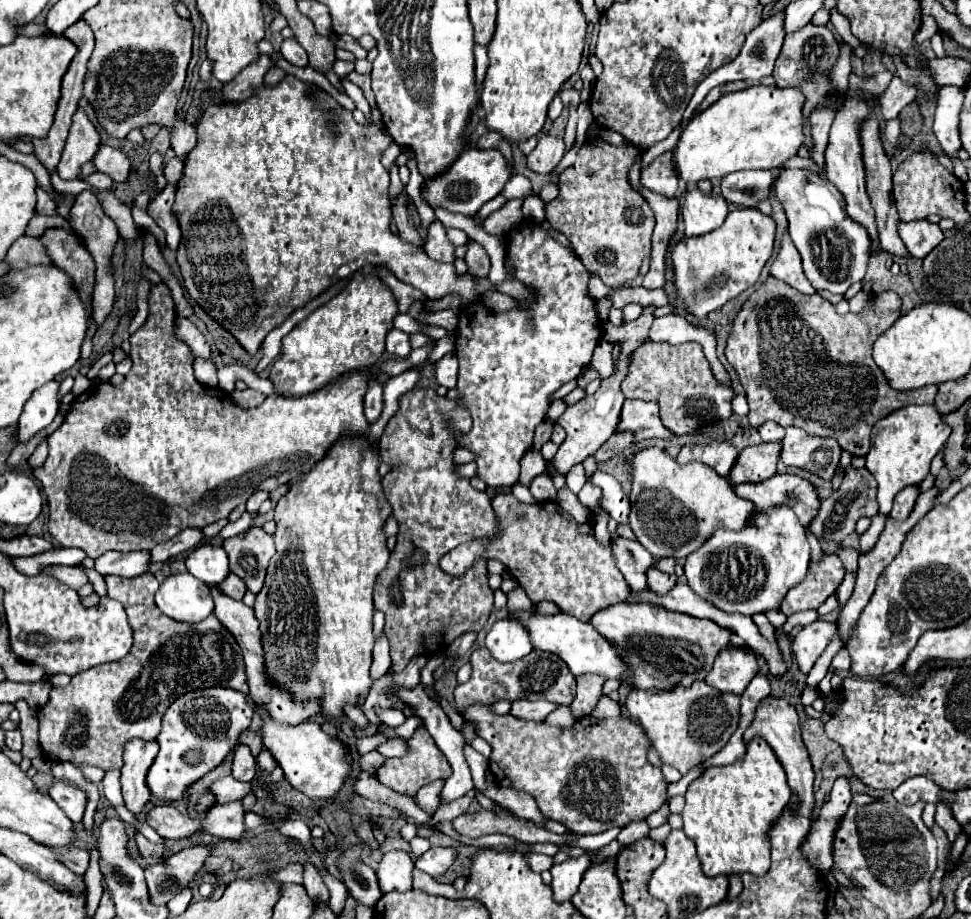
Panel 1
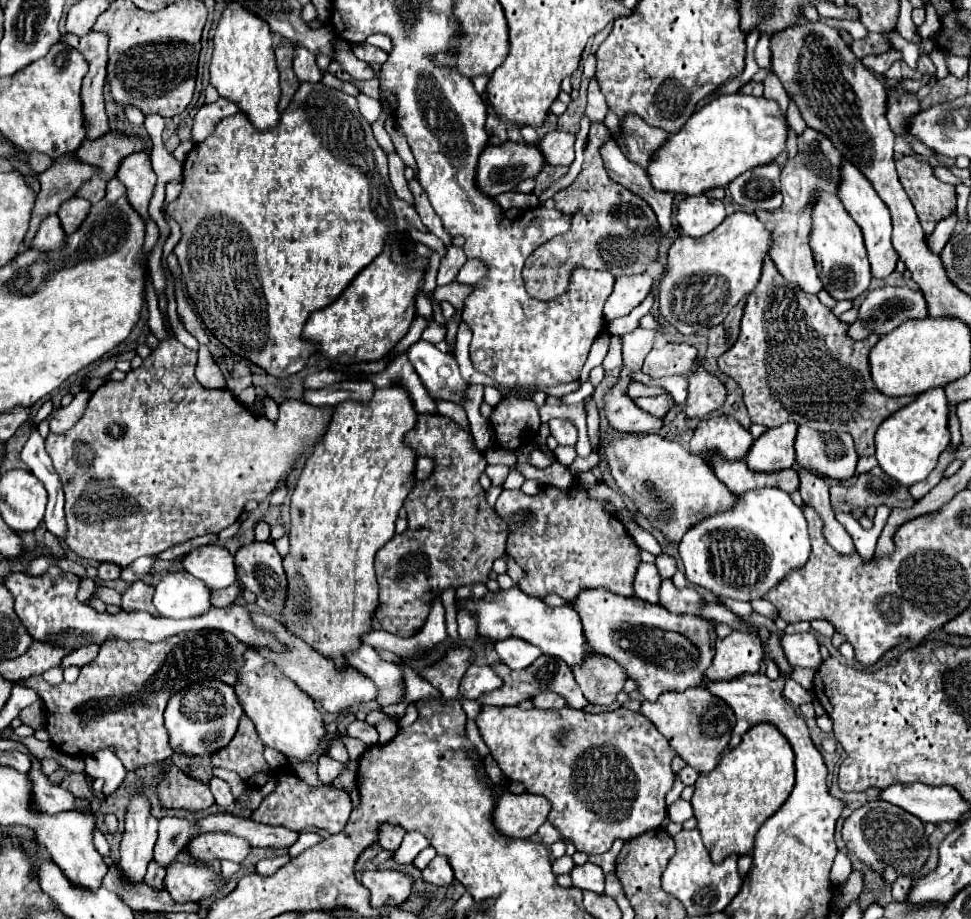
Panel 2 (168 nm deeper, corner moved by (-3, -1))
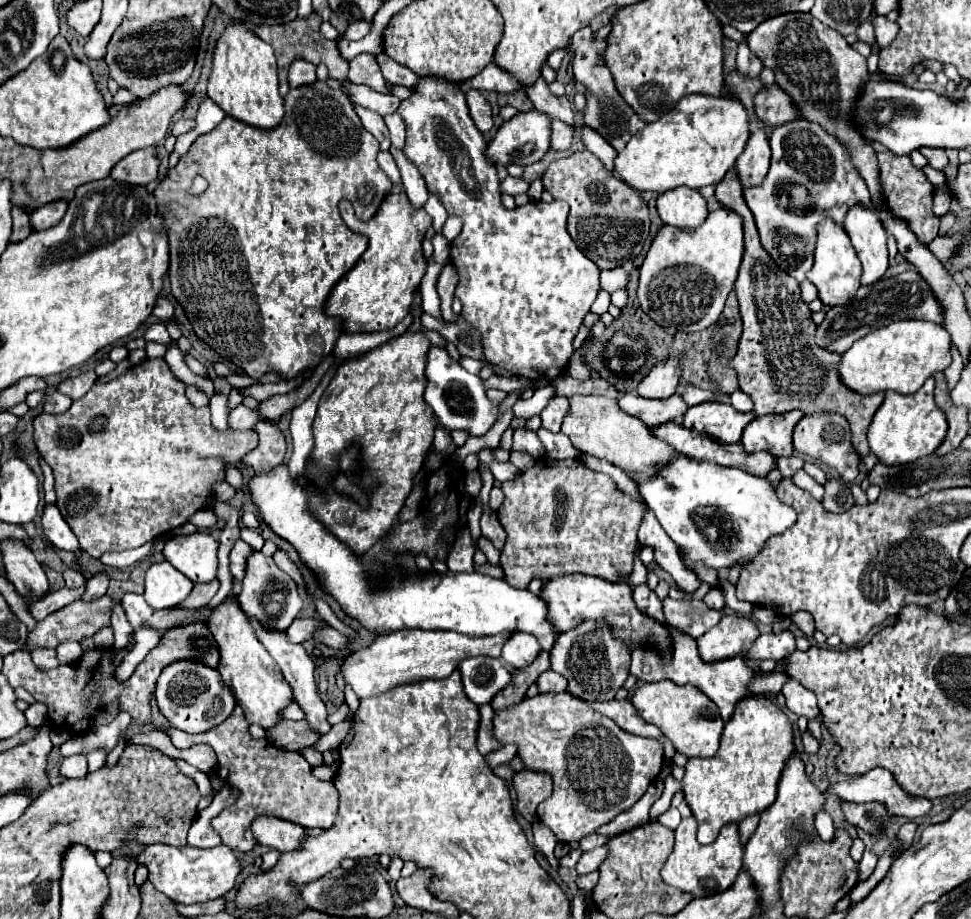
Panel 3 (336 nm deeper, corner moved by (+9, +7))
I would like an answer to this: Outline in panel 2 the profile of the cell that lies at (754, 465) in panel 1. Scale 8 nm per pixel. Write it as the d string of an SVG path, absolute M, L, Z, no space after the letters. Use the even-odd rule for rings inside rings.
M767 255L763 261L763 273L753 289L753 293L747 297L745 313L741 319L741 333L731 347L731 351L723 353L717 359L719 371L729 375L739 383L743 389L743 399L749 411L749 417L753 423L761 423L767 429L759 439L753 441L751 451L747 453L747 465L753 471L779 471L795 465L795 435L797 435L797 423L809 425L817 431L847 431L855 439L857 455L875 455L873 437L877 427L895 411L909 405L915 397L887 397L879 391L875 391L871 373L869 373L869 351L879 341L877 335L871 335L871 339L853 341L847 339L847 323L841 323L819 299L817 295L809 295L797 285L789 285L777 271L775 263Z

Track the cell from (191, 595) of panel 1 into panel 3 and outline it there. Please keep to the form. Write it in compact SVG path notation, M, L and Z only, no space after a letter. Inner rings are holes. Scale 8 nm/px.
M161 561L153 563L145 575L145 601L155 609L167 609L183 603L183 599L191 593L193 583L177 571L171 563Z

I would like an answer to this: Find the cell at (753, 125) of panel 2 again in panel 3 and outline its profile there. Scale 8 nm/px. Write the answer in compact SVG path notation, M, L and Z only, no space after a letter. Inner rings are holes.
M687 95L675 105L675 109L665 113L659 121L645 125L637 135L631 137L627 147L615 159L615 173L637 191L665 193L679 185L685 185L691 189L717 185L725 177L725 173L735 165L737 157L743 153L743 147L747 147L749 137L751 137L749 115L737 97Z

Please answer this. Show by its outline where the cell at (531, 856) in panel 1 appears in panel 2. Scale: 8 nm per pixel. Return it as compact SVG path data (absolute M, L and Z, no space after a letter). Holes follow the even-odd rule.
M563 855L561 859L555 859L555 861L553 861L553 873L555 873L555 875L569 873L573 867L575 867L575 863L573 863L573 859L571 859L569 855Z

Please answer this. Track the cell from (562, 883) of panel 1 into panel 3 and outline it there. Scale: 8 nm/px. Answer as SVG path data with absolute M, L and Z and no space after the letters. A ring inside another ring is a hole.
M597 847L597 849L593 849L593 851L589 851L589 853L583 853L581 855L581 859L577 861L577 865L575 865L575 871L577 871L577 875L585 875L585 873L591 873L591 871L595 871L595 869L599 869L599 865L601 865L601 861L605 859L605 847Z

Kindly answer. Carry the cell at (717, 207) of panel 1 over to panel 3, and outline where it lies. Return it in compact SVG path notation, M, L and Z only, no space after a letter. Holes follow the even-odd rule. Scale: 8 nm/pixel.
M677 187L657 199L657 211L663 223L679 229L699 227L707 217L707 201L697 189Z

